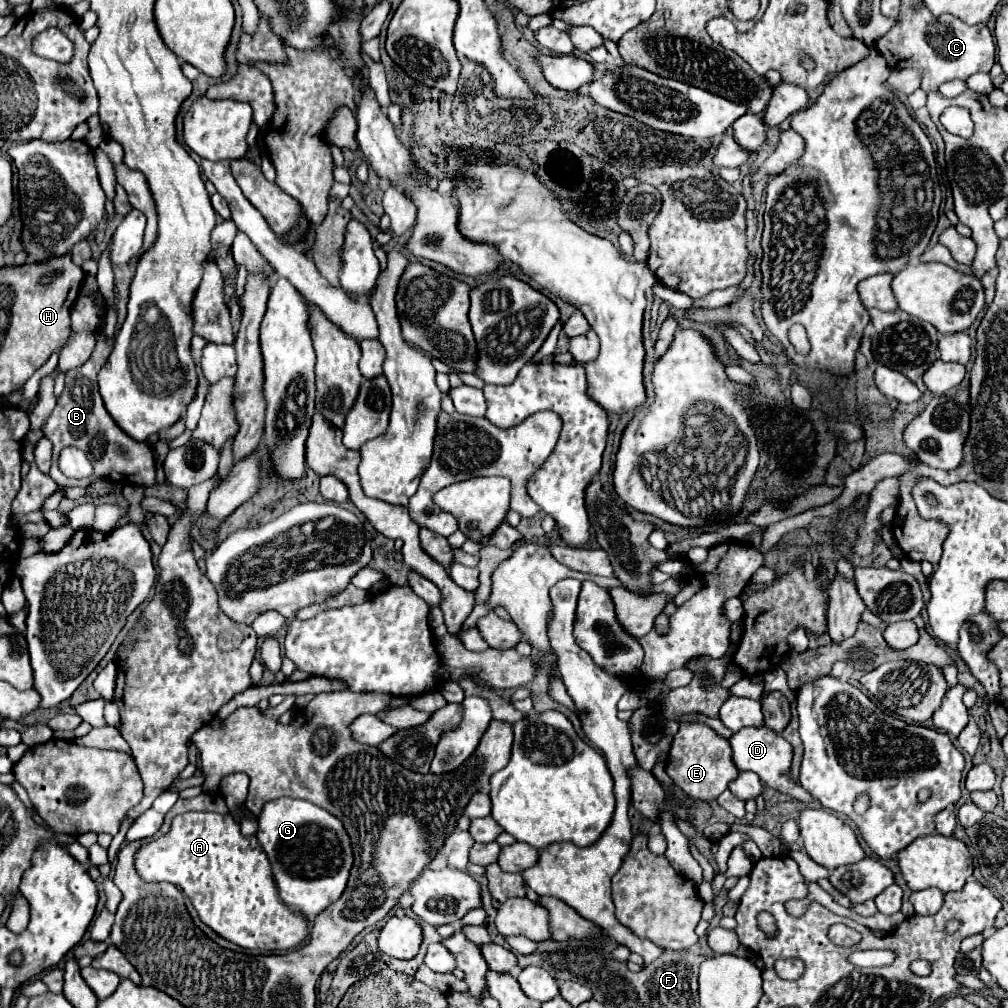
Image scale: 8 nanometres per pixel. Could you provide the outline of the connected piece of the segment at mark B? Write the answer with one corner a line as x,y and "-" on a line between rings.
104,337
102,341
96,343
92,357
84,365
66,373
64,393
58,397
58,403
56,403
52,415
48,417
46,425
42,427
44,435
54,443
54,463
52,463
50,477
56,475
56,461
58,461
60,449
74,445
88,455
88,459
94,465
96,477
106,477
120,485
152,487
156,483
152,447
148,443
138,443
132,437
128,437
124,431
120,431
118,425
108,415
108,411
102,403
102,397
98,393
96,373
102,369
108,355
112,353
112,349
114,349
114,337

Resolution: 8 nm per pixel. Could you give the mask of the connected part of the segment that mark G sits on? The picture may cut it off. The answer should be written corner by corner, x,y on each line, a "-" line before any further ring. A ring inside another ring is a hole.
280,797
276,801
268,801
258,815
258,833
256,833
260,845
268,853
268,859
272,863
274,879
280,889
282,901
292,907
294,911
302,911
308,919
316,917
322,913
328,905
332,905
346,889
346,881
352,869
352,845
350,837
338,817
328,813
326,809
320,809
308,801
302,799
290,799
290,797

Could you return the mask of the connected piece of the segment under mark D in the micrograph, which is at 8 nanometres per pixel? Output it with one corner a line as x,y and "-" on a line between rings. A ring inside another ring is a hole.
758,727
758,729
740,729
738,733
734,733
730,737
730,745
734,751
734,763
740,771
754,771
760,775
762,783
786,793
798,801
810,803
814,797
802,787
798,785
792,777
790,777
790,765
792,765
792,745
778,733
774,733
770,727

